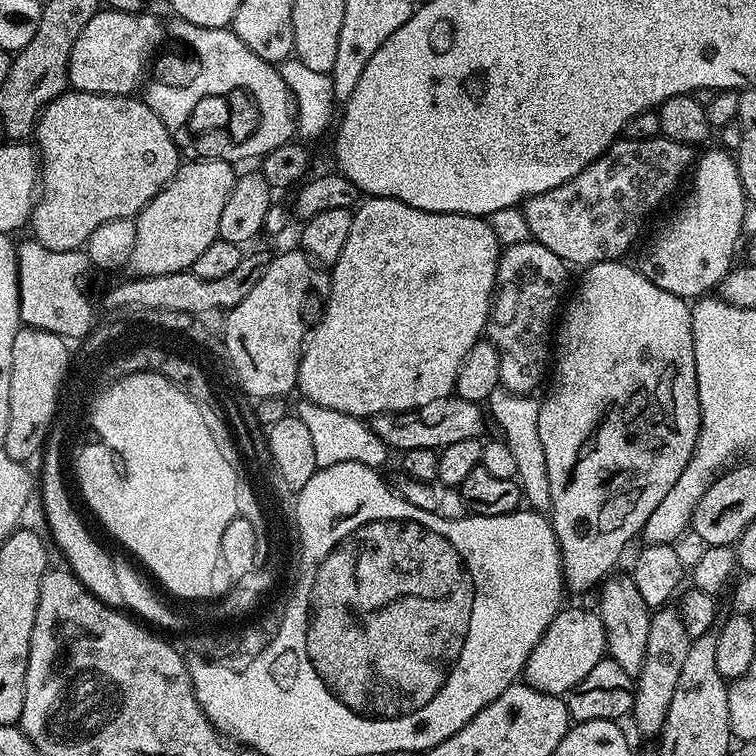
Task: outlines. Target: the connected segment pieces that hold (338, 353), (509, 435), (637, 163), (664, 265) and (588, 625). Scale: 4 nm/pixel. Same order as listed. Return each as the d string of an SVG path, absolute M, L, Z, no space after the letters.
M374 196L365 199L353 211L350 222L350 235L346 237L346 246L338 254L335 264L330 268L330 294L324 306L324 315L316 321L300 354L298 370L298 392L310 402L318 403L327 409L341 411L342 414L359 418L371 418L379 412L415 412L438 398L453 395L458 378L458 370L474 346L485 335L488 326L488 313L492 311L492 298L496 290L496 275L502 245L495 237L489 221L479 216L463 216L453 212L427 212L414 206L406 206L400 200Z
M498 390L490 394L486 401L486 412L496 423L499 439L510 446L517 464L516 480L522 493L522 500L529 509L547 513L552 507L550 502L550 474L546 474L546 450L542 450L542 438L538 438L538 410L540 400L532 394L521 394L507 390Z
M658 135L649 140L629 140L621 138L614 141L607 150L592 164L586 166L586 170L582 170L580 174L574 178L570 178L562 186L554 186L554 190L546 190L546 194L538 194L530 196L523 201L522 211L525 216L526 226L529 227L528 235L531 239L536 240L542 246L546 246L546 250L554 250L554 254L558 254L558 258L562 258L565 264L569 266L587 266L589 264L597 264L603 260L620 260L632 248L632 243L640 236L640 231L644 228L644 223L648 220L648 215L675 190L680 184L680 179L689 175L690 169L694 164L694 148L691 144L683 144L682 142L674 142L668 136Z
M713 146L709 152L699 153L691 173L692 193L684 200L684 205L672 216L672 221L649 242L640 256L638 267L640 272L654 282L662 290L675 296L685 298L700 298L715 289L725 274L734 267L732 260L736 256L736 243L740 240L740 231L744 228L744 204L746 197L742 190L742 182L738 178L736 161L733 153L724 151L719 146Z
M561 607L559 614L550 622L550 626L546 626L542 638L538 638L538 646L534 646L534 650L530 650L530 658L524 664L522 673L523 683L529 684L542 694L561 698L567 697L572 688L578 686L578 682L582 682L582 678L586 678L586 674L590 674L590 670L594 670L594 666L598 666L600 660L605 659L608 651L606 630L602 626L599 611L592 609L591 612L588 608L568 607Z

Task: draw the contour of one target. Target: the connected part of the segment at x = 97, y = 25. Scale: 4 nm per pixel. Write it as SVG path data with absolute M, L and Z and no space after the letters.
M148 10L96 12L94 18L86 22L82 34L78 34L78 39L74 42L74 50L70 50L69 85L75 91L90 94L133 95L141 87L150 61L157 55L156 47L163 42L164 36L166 40L165 25L163 28L159 18L151 16L150 13L151 11Z

